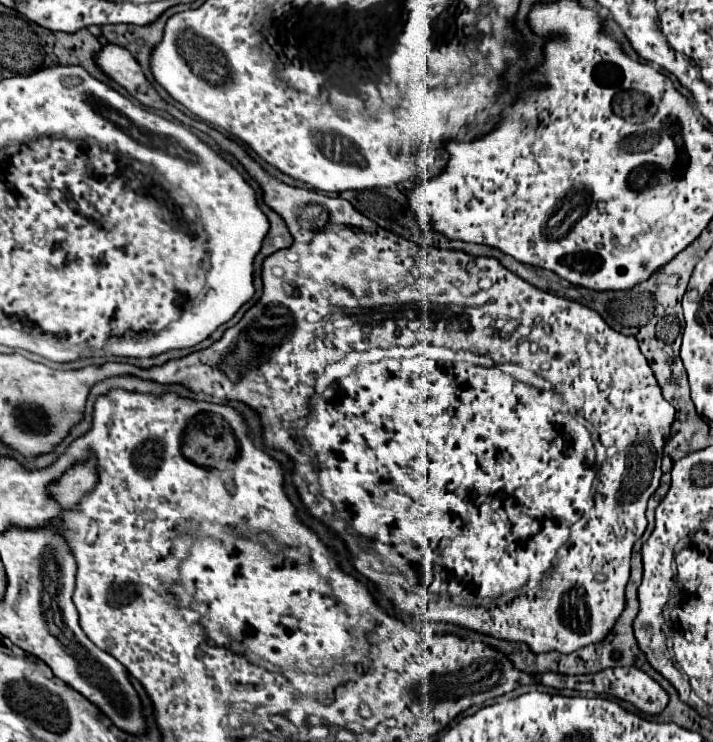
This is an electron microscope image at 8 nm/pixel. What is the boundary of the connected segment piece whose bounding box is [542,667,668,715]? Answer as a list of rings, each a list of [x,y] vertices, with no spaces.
[[[614,667],[614,669],[604,669],[600,673],[594,673],[590,681],[586,681],[586,677],[578,675],[578,677],[568,677],[568,675],[542,675],[542,683],[544,685],[552,685],[556,689],[578,689],[578,691],[592,691],[592,693],[598,693],[598,695],[612,695],[616,699],[622,699],[622,701],[628,701],[632,703],[634,707],[638,707],[640,711],[644,713],[650,713],[650,715],[656,715],[656,713],[662,713],[664,707],[668,705],[668,695],[666,691],[652,679],[648,677],[644,671],[640,671],[638,667]]]

